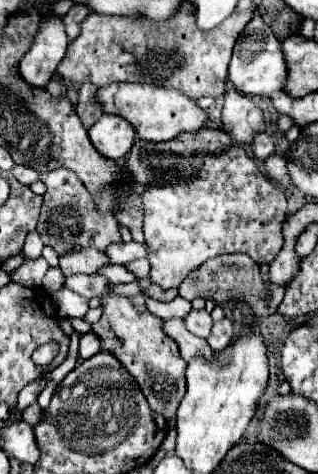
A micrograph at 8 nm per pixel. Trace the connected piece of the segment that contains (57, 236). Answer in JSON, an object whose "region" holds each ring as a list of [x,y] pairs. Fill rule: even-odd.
{"region":[[[55,169],[41,177],[47,191],[43,193],[43,205],[41,215],[37,223],[37,231],[41,233],[41,239],[45,245],[53,247],[57,255],[67,253],[69,249],[77,247],[95,247],[99,251],[105,251],[105,245],[111,245],[113,241],[121,241],[119,235],[119,223],[115,215],[99,213],[93,203],[87,203],[87,189],[83,181],[73,175],[69,169]]]}

